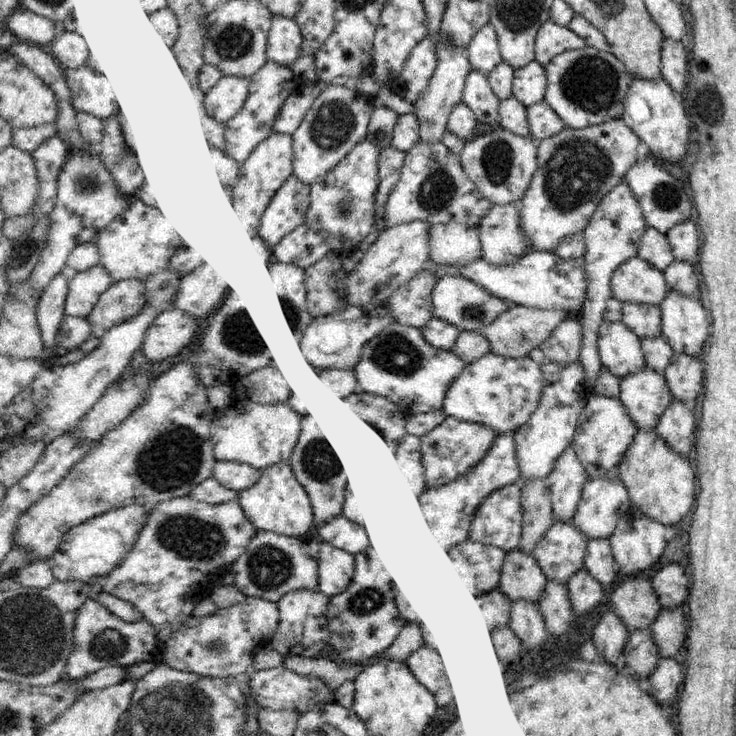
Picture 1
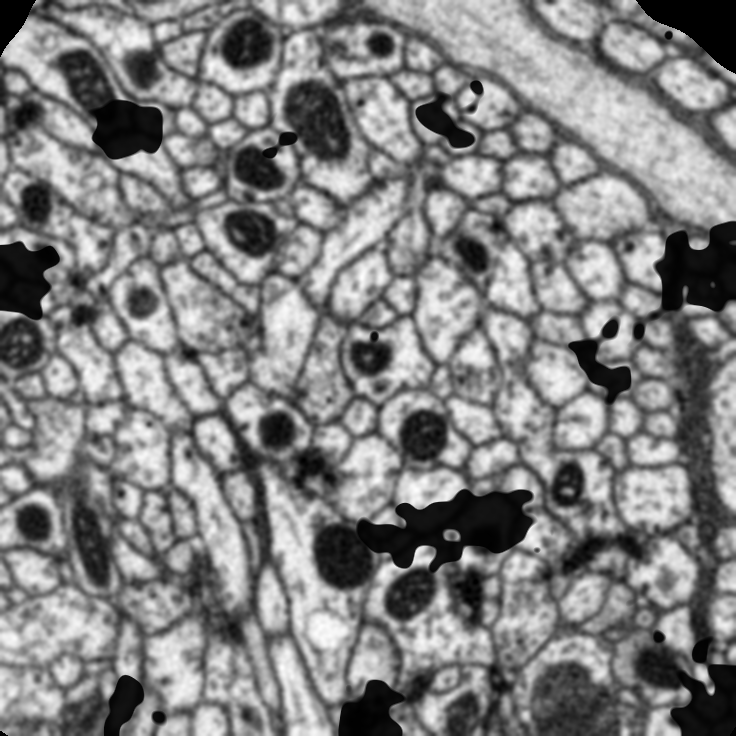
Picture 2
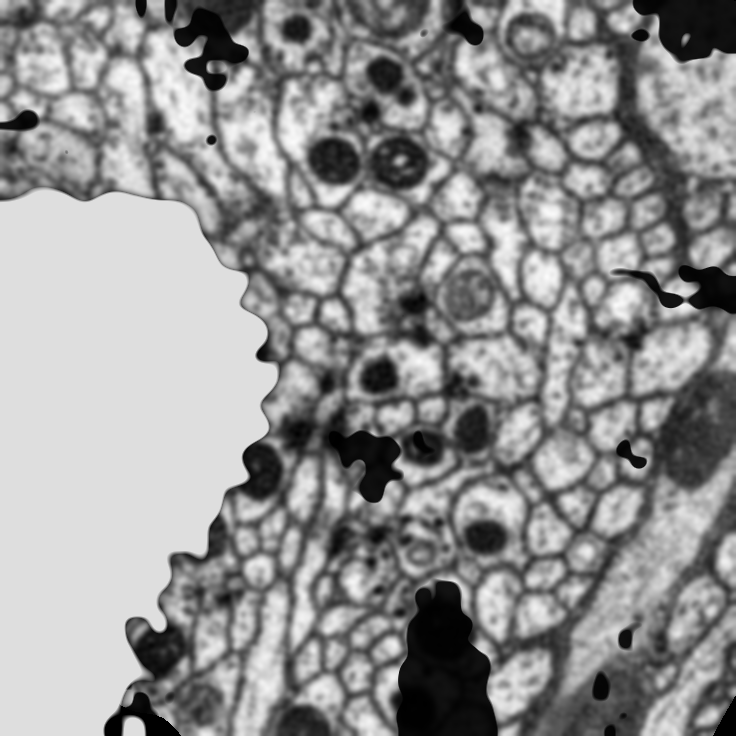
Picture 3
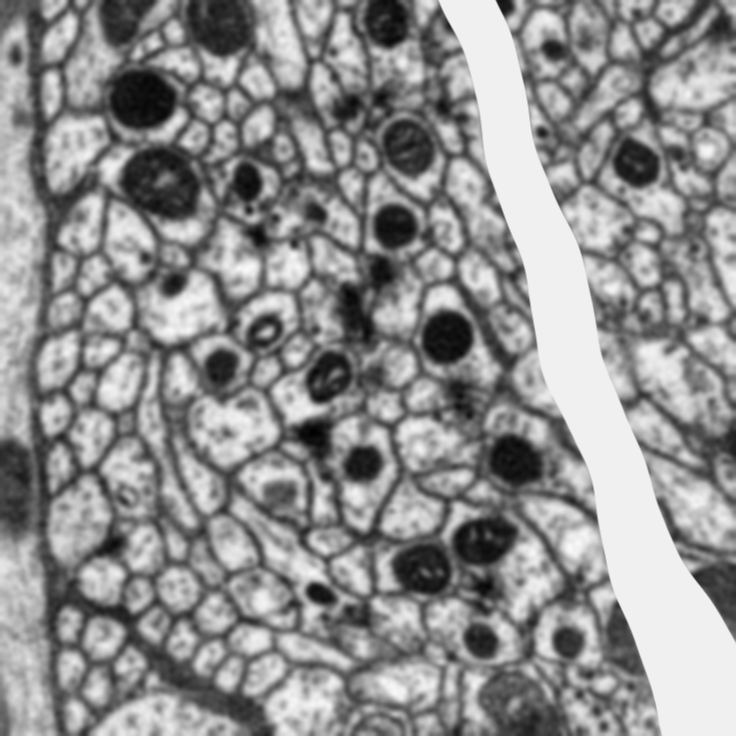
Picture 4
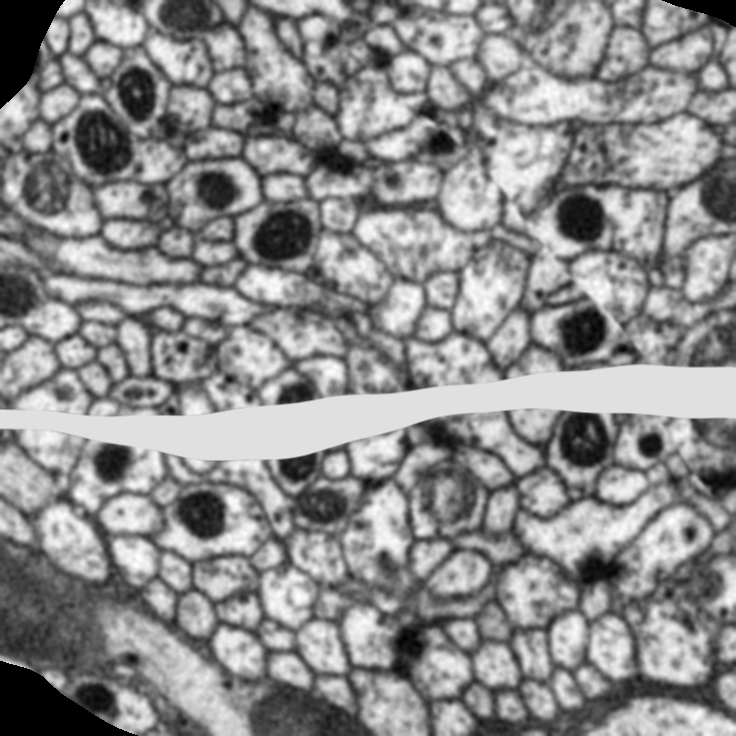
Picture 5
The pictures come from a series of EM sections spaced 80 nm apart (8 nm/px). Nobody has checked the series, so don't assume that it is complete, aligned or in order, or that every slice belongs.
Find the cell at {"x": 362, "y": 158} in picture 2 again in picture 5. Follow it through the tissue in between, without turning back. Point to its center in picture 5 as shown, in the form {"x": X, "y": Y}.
{"x": 113, "y": 461}

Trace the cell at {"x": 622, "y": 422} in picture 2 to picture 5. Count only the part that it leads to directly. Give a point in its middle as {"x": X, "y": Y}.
{"x": 568, "y": 637}

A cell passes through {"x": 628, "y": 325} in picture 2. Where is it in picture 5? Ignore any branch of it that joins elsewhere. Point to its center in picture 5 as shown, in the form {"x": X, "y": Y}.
{"x": 495, "y": 666}

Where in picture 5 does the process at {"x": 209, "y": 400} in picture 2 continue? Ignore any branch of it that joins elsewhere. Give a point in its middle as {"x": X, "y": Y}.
{"x": 278, "y": 188}

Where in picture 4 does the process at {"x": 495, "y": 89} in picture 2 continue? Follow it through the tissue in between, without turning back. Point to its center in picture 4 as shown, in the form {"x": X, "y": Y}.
{"x": 58, "y": 358}

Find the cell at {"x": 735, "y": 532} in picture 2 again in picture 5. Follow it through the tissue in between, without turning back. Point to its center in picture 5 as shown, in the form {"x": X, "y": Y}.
{"x": 729, "y": 685}

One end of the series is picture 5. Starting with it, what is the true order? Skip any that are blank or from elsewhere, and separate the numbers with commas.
5, 3, 4, 1, 2

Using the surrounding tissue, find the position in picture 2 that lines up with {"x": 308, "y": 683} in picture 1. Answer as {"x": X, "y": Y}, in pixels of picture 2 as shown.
{"x": 603, "y": 565}

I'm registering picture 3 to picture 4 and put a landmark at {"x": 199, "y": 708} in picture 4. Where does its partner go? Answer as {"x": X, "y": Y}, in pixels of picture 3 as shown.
{"x": 661, "y": 150}

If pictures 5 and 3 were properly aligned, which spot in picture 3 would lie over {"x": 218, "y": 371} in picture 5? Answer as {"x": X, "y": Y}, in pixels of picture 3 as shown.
{"x": 390, "y": 527}

